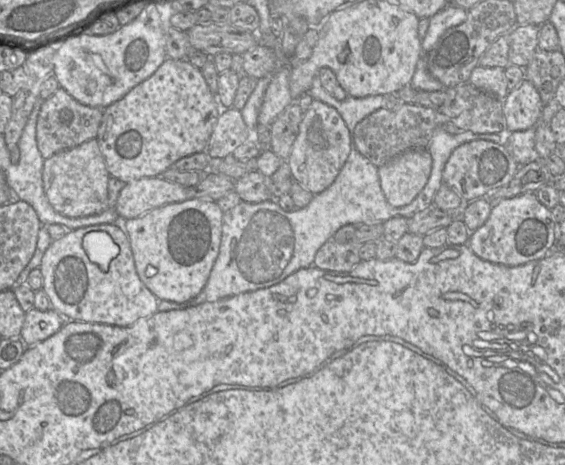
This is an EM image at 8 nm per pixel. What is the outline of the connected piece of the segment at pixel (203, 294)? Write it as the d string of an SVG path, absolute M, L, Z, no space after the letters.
M442 126L435 128L427 146L427 150L432 156L429 179L416 198L404 207L394 207L387 202L380 185L379 167L361 155L353 145L334 182L321 193L314 195L307 206L294 211L285 211L274 200L258 203L241 201L223 214L219 253L202 291L189 302L177 303L159 300L158 312L215 302L273 286L294 272L313 266L317 251L326 242L332 240L334 234L341 227L345 225L382 225L393 217L411 217L433 204L434 196L443 184L443 169L455 148L478 139L506 146L502 135L509 138L511 133L505 129L499 133L478 134L463 131L458 134L449 134Z

